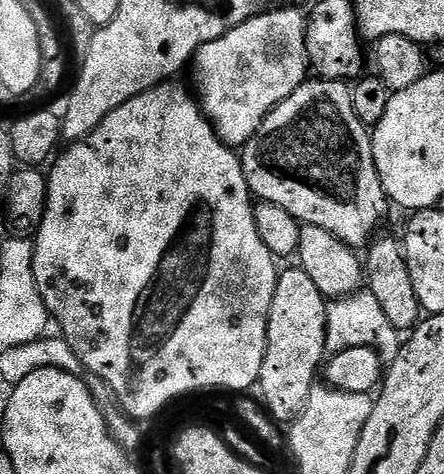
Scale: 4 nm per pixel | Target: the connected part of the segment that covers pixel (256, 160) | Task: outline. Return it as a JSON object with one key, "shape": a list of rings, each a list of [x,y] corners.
{"shape":[[[314,77],[300,84],[284,102],[271,109],[266,120],[260,125],[260,129],[256,129],[254,136],[247,141],[245,147],[241,148],[240,158],[242,160],[242,168],[244,169],[244,177],[248,181],[251,196],[253,196],[255,200],[271,203],[272,205],[280,205],[280,209],[286,210],[287,213],[292,213],[292,217],[296,217],[299,223],[307,227],[328,229],[328,233],[332,233],[332,237],[344,241],[349,247],[355,249],[365,248],[367,244],[375,238],[376,232],[374,232],[374,230],[377,229],[378,222],[386,215],[388,200],[386,197],[386,190],[382,187],[382,182],[378,176],[378,170],[376,169],[374,144],[372,142],[371,132],[362,124],[360,117],[356,117],[354,92],[345,82],[337,83],[331,79],[319,79]]]}

